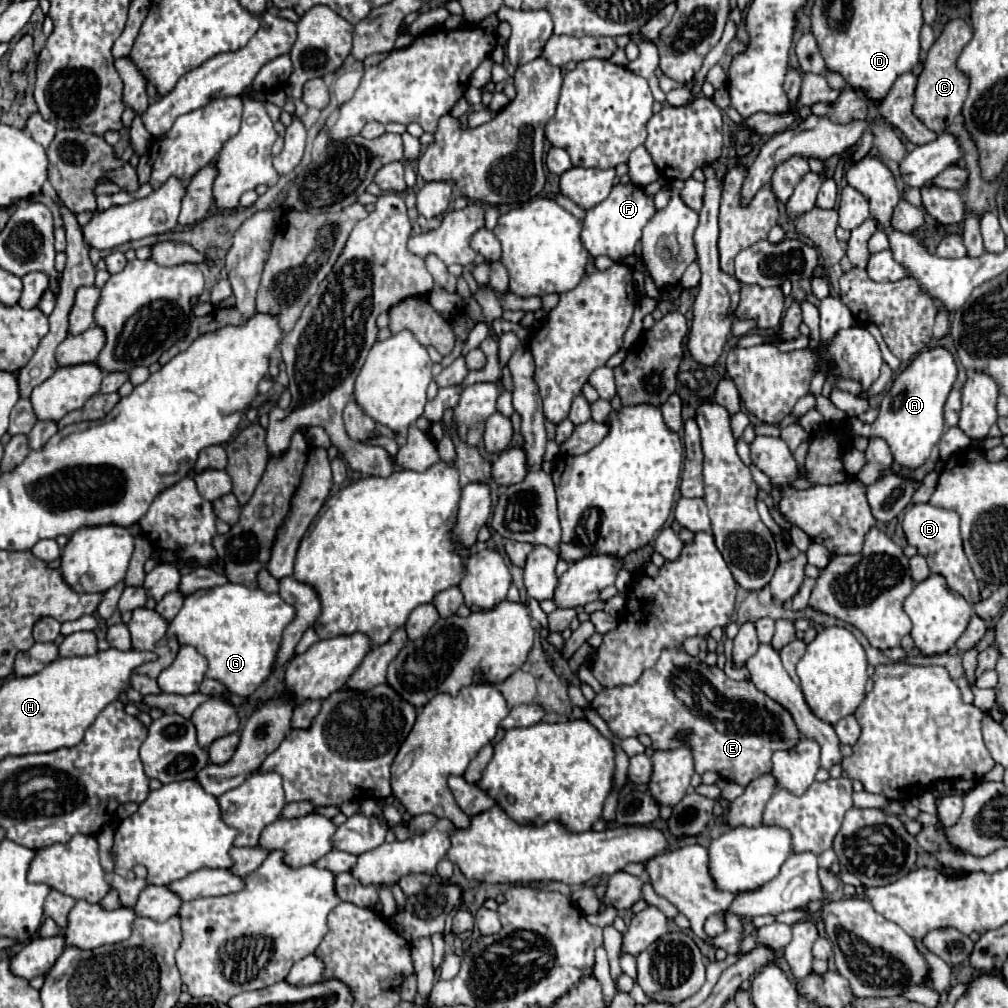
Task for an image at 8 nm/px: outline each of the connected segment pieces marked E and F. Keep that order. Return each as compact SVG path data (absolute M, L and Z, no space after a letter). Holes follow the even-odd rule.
M676 648L664 650L658 664L644 670L636 684L604 688L600 694L596 694L592 708L608 722L616 738L648 734L652 738L654 750L672 750L680 748L680 744L688 746L692 750L698 774L712 770L720 778L736 782L740 786L748 786L752 780L766 774L772 766L770 758L776 750L792 750L800 742L800 732L794 724L792 714L778 702L770 700L764 692L760 692L750 680L732 680L718 666L710 668L698 658L692 658L684 650ZM734 704L742 704L742 714L732 714Z
M616 184L606 200L602 200L598 206L590 208L586 212L580 240L584 248L590 252L590 256L608 256L612 260L620 260L622 256L628 256L634 252L636 242L642 238L642 230L648 224L648 220L656 214L654 200L648 196L642 188L632 184Z

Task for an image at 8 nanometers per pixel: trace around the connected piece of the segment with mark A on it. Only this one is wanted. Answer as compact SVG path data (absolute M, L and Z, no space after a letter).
M932 348L920 352L912 364L894 380L892 388L880 404L878 418L872 424L865 424L856 417L847 421L847 429L852 437L882 438L886 440L892 458L898 466L916 470L920 468L932 448L944 434L944 402L956 382L958 368L952 354L944 348Z

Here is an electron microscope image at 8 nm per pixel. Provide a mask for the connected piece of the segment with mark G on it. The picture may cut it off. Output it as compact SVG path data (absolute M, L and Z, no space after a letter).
M228 582L186 596L184 606L168 624L168 634L158 646L170 638L176 638L178 644L194 646L208 660L208 678L222 682L232 694L250 696L272 674L282 632L294 614L294 608L278 594L266 594L260 588L250 590L242 584Z

